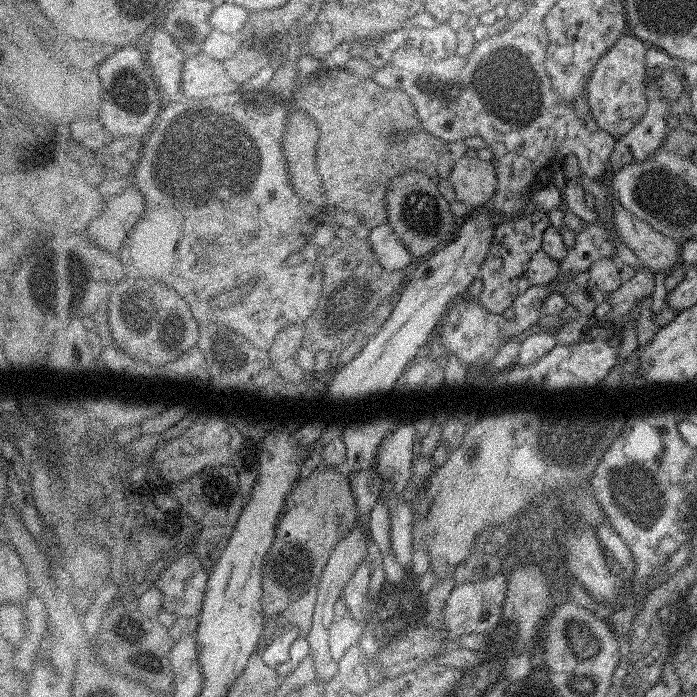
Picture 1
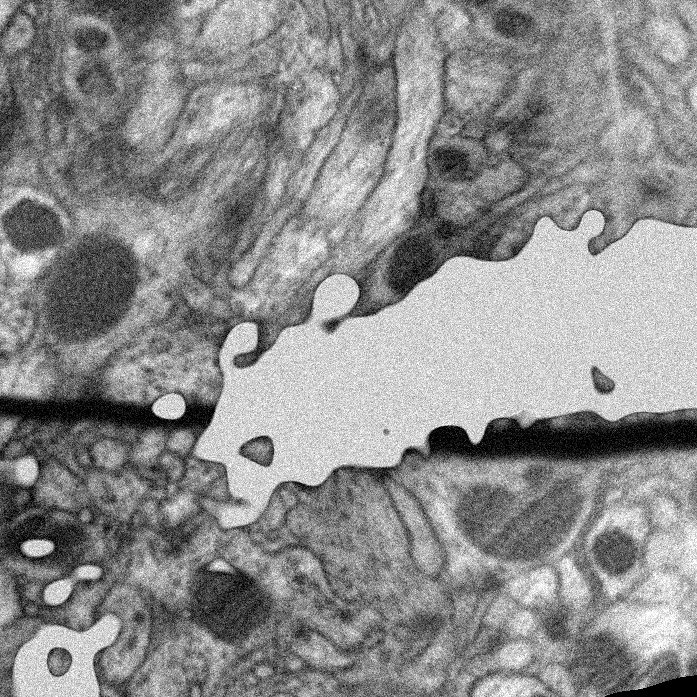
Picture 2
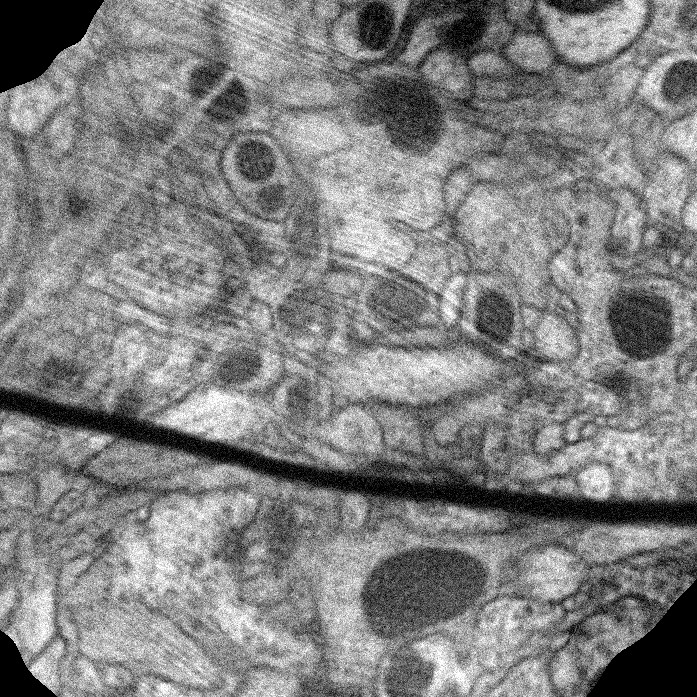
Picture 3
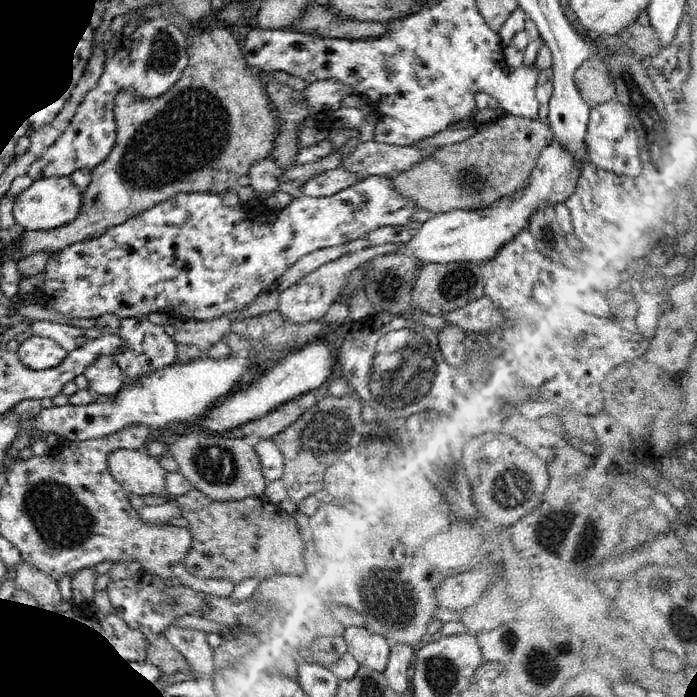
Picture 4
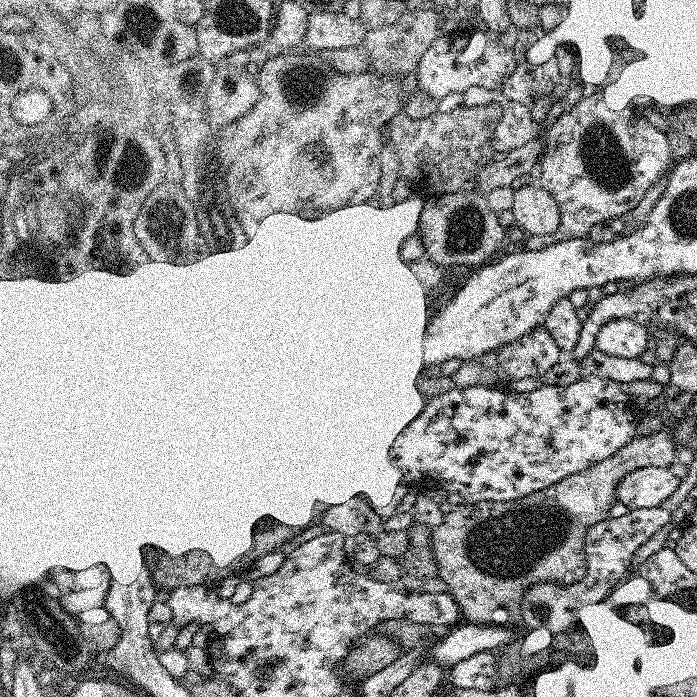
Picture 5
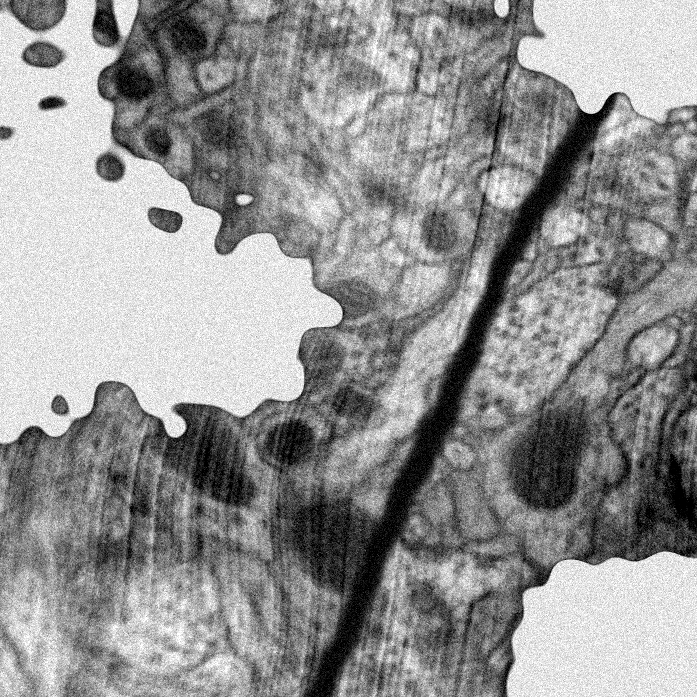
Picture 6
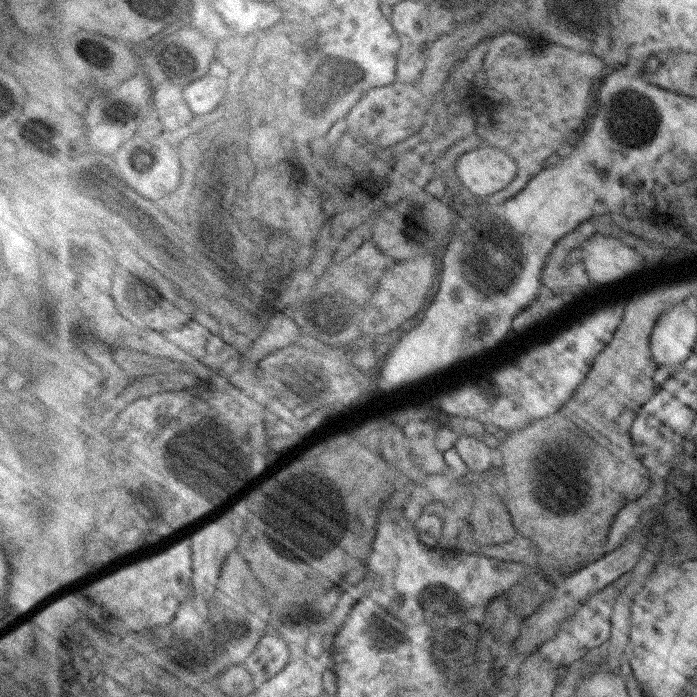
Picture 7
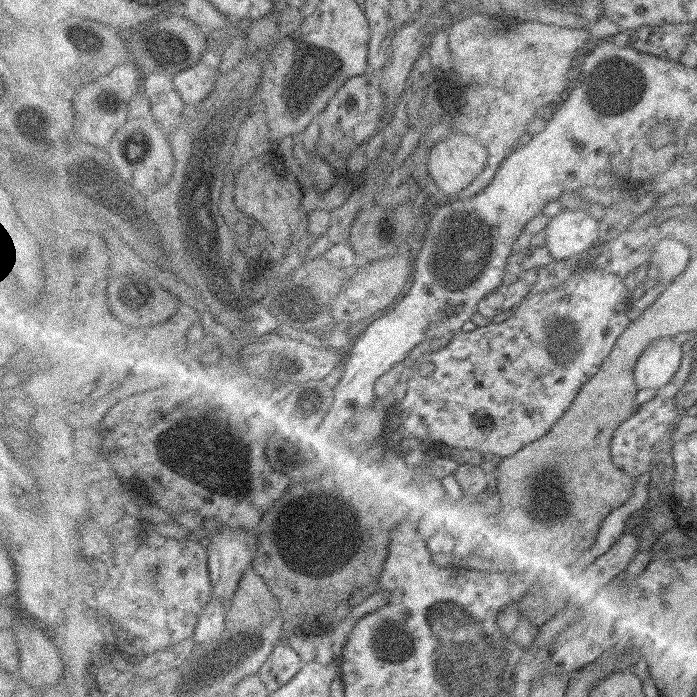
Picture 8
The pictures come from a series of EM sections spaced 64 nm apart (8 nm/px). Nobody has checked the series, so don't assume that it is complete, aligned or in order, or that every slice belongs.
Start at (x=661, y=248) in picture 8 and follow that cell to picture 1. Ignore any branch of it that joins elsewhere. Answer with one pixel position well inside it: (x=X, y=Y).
(x=655, y=252)

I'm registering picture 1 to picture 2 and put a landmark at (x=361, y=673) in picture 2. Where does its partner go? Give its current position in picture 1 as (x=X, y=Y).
(x=401, y=24)

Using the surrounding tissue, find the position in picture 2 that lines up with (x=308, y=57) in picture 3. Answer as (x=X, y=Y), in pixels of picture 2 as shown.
(x=645, y=467)

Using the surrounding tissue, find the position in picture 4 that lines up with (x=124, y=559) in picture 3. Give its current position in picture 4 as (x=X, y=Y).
(x=478, y=52)

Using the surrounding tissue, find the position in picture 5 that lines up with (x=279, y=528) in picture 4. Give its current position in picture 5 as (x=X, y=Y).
(x=418, y=166)

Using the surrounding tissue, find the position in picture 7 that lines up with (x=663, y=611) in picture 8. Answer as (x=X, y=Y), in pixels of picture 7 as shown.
(x=668, y=615)

